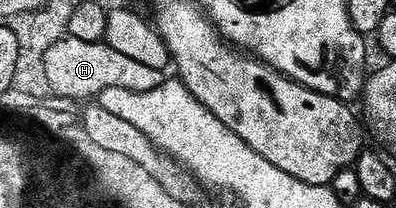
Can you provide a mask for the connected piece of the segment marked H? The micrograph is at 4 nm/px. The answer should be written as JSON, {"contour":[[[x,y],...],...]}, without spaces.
{"contour":[[[70,35],[58,41],[46,52],[43,65],[49,79],[50,90],[65,99],[85,99],[84,101],[87,101],[104,93],[109,87],[115,86],[123,87],[134,93],[148,93],[167,82],[165,71],[142,65],[127,55],[118,53],[103,41],[97,44],[85,43],[84,40]]]}

